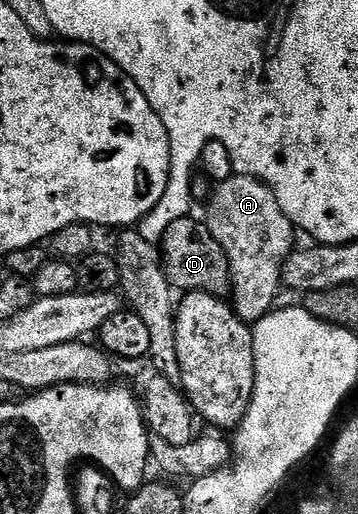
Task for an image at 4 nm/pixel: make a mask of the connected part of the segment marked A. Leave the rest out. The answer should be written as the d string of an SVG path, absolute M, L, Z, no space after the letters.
M234 174L213 190L203 221L230 263L231 305L241 319L252 324L274 307L273 302L282 287L282 266L294 251L297 230L269 186L257 178Z

